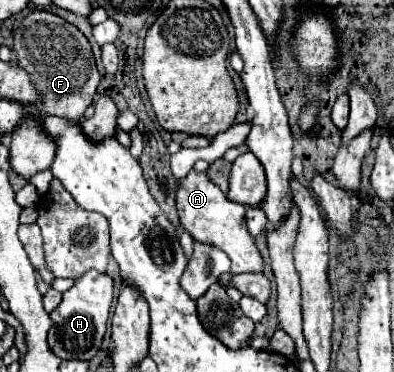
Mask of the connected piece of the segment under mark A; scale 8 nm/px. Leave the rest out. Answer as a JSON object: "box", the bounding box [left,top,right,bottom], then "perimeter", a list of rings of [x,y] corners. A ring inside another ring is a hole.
{"box":[177,170,263,274],"perimeter":[[[191,170],[185,178],[179,180],[177,186],[177,214],[183,228],[197,240],[197,242],[209,242],[217,248],[221,248],[233,262],[231,274],[243,274],[243,272],[261,272],[263,258],[255,246],[253,236],[247,230],[245,224],[245,206],[235,204],[227,200],[217,184],[213,184],[207,176],[207,172]]]}

